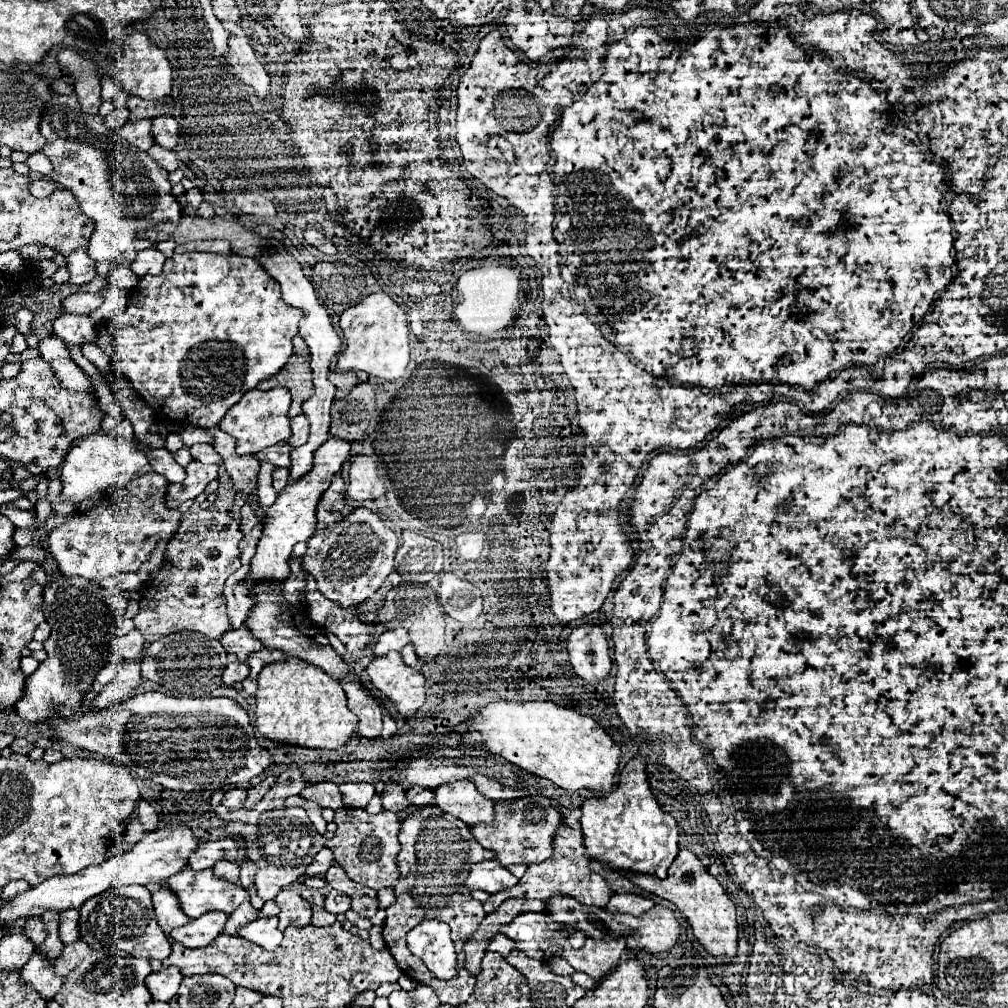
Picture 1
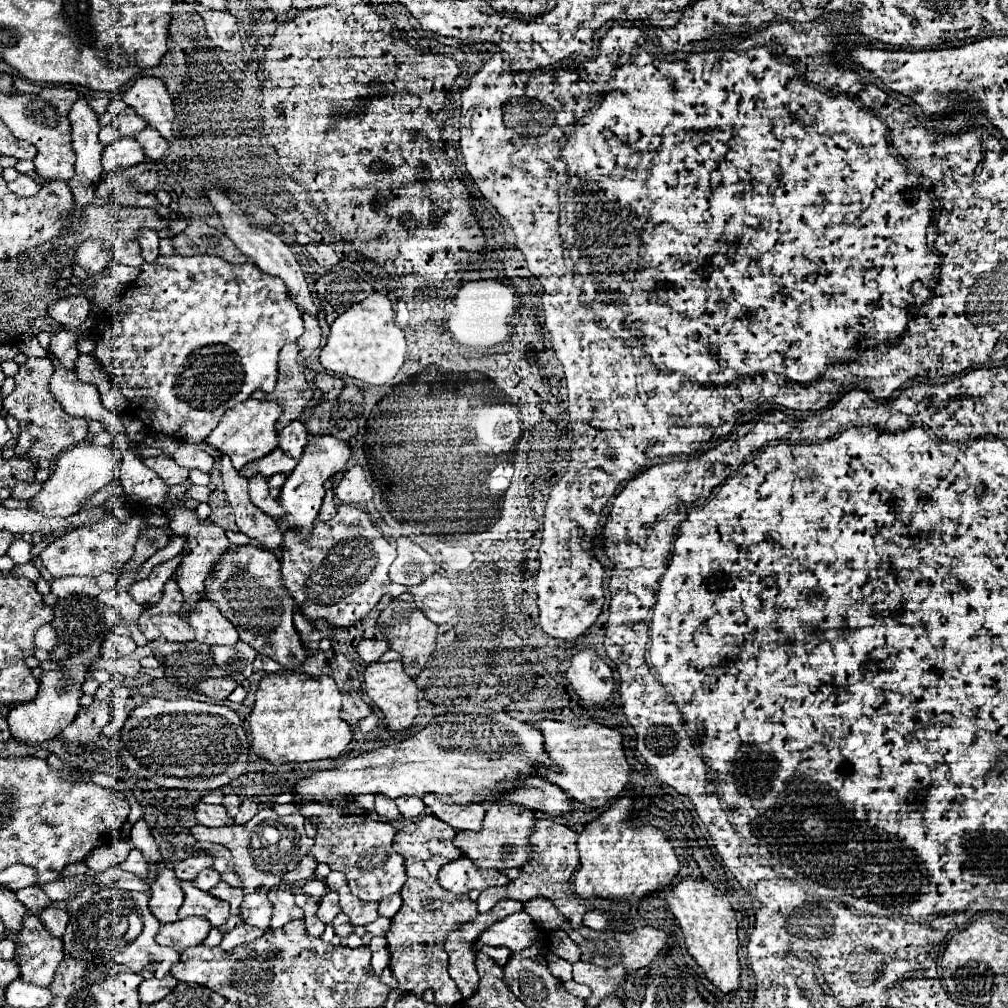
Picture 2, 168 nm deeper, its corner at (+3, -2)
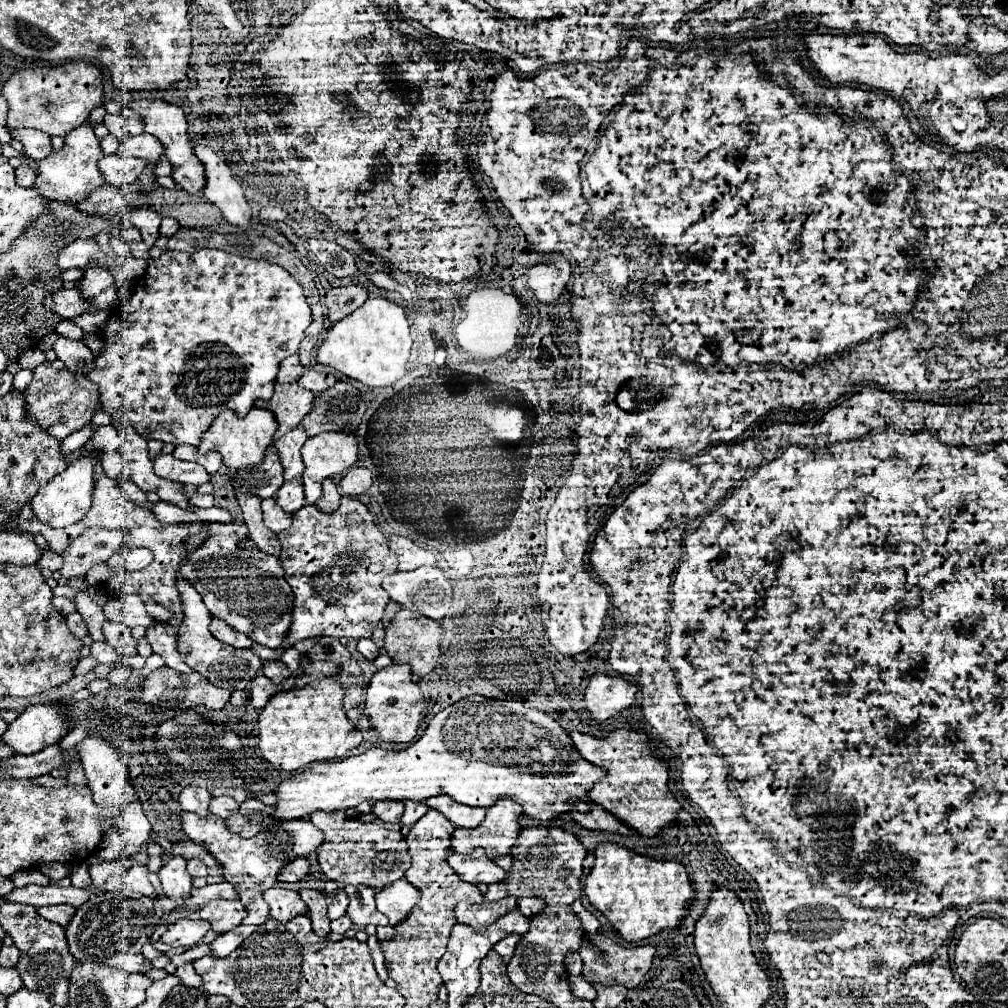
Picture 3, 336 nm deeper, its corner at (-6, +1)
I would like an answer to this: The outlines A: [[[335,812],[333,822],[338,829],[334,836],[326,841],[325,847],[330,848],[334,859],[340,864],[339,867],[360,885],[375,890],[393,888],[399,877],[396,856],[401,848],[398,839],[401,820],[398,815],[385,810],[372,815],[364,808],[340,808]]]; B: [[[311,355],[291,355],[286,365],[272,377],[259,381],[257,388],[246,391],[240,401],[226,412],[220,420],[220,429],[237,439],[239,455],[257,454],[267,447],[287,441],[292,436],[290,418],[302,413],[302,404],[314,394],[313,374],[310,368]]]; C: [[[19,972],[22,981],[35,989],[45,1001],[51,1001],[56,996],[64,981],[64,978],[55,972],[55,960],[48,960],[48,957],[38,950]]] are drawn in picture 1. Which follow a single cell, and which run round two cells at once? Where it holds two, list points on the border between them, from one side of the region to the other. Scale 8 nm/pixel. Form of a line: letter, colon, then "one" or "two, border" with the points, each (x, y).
A: one
B: two, border (257, 388), (265, 390), (278, 385), (283, 386), (290, 394), (288, 410), (290, 417)
C: one

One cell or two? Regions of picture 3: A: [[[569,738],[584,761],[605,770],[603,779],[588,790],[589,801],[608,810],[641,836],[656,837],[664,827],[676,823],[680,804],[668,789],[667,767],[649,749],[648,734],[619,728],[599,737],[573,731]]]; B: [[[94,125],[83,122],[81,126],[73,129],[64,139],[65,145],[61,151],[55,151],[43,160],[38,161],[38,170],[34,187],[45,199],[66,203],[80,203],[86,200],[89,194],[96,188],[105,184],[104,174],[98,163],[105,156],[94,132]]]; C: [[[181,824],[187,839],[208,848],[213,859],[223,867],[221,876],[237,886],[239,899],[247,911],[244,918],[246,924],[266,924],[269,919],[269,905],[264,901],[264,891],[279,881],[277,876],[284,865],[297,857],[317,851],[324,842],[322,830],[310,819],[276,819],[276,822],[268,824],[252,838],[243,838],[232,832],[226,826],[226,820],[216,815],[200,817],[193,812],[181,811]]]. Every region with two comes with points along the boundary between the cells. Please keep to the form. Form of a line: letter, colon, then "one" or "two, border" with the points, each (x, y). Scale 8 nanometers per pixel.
A: one
B: one
C: one

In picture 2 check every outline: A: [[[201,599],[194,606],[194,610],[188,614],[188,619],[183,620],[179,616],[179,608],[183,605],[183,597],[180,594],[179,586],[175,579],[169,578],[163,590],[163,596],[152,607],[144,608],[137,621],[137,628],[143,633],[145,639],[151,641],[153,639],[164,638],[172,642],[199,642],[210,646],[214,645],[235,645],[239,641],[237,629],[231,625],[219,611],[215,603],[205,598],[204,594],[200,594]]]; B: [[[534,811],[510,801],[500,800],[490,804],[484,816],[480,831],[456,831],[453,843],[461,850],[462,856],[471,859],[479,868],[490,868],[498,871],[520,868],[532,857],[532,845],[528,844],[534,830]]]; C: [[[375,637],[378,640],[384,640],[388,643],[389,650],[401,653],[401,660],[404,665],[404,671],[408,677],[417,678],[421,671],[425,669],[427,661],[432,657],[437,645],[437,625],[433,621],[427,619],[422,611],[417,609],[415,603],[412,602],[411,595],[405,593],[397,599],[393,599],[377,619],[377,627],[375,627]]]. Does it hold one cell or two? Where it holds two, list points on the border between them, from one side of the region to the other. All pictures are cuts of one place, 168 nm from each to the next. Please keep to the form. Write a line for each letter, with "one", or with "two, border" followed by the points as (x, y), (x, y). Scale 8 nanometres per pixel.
A: one
B: one
C: one

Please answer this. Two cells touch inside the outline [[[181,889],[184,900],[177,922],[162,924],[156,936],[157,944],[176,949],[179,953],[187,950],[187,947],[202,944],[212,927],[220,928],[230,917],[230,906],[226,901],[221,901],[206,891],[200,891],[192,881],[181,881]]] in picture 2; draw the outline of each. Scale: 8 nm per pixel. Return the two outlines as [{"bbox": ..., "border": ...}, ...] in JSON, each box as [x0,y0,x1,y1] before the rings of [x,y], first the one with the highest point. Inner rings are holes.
[{"bbox":[178,881,230,928],"border":[[[181,881],[184,900],[178,920],[196,916],[207,919],[212,927],[220,928],[230,917],[230,906],[226,901],[215,898],[206,891],[200,891],[192,881]]]},{"bbox":[156,916,211,953],"border":[[[192,916],[174,923],[162,924],[156,940],[157,944],[182,953],[187,947],[202,944],[211,929],[207,919]]]}]

